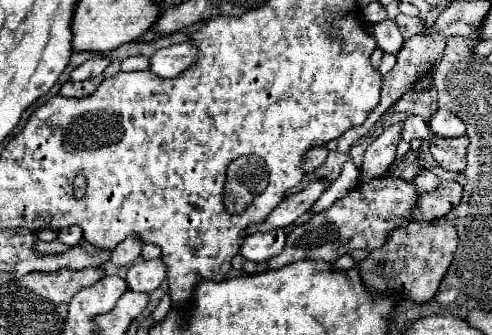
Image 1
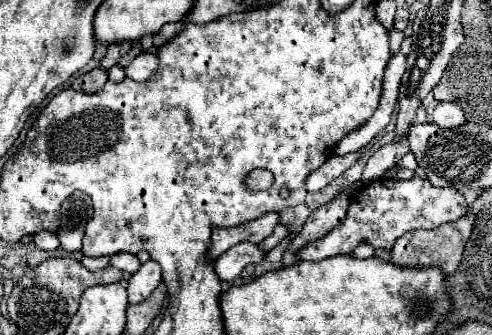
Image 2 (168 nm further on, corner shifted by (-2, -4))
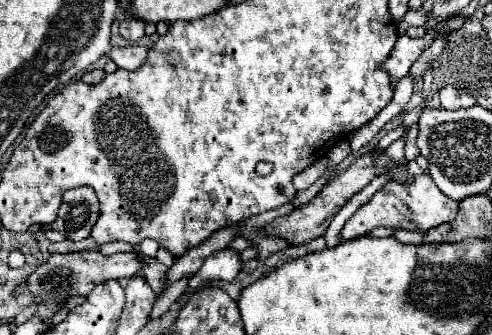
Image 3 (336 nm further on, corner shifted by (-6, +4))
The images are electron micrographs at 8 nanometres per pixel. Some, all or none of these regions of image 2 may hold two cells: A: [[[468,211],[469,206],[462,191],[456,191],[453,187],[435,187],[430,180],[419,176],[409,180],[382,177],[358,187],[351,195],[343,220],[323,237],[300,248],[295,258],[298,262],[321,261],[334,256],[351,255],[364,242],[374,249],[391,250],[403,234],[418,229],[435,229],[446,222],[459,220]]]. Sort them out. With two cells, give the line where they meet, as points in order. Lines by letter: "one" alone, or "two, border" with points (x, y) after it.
A: one

